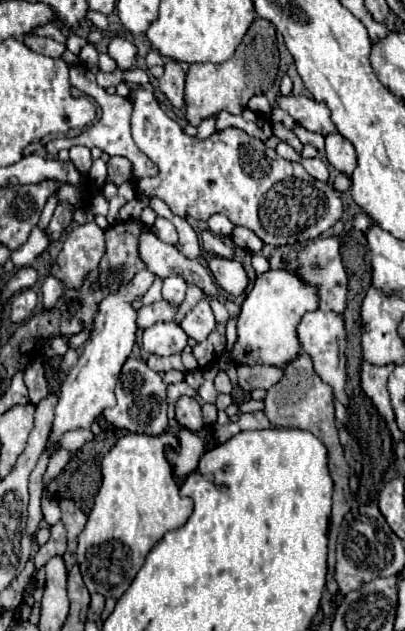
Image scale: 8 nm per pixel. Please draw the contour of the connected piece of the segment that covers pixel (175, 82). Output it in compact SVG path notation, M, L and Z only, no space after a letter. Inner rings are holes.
M174 60L166 62L164 76L158 80L158 88L170 100L170 104L174 108L184 106L184 78L186 78L186 74L178 62L174 62Z

